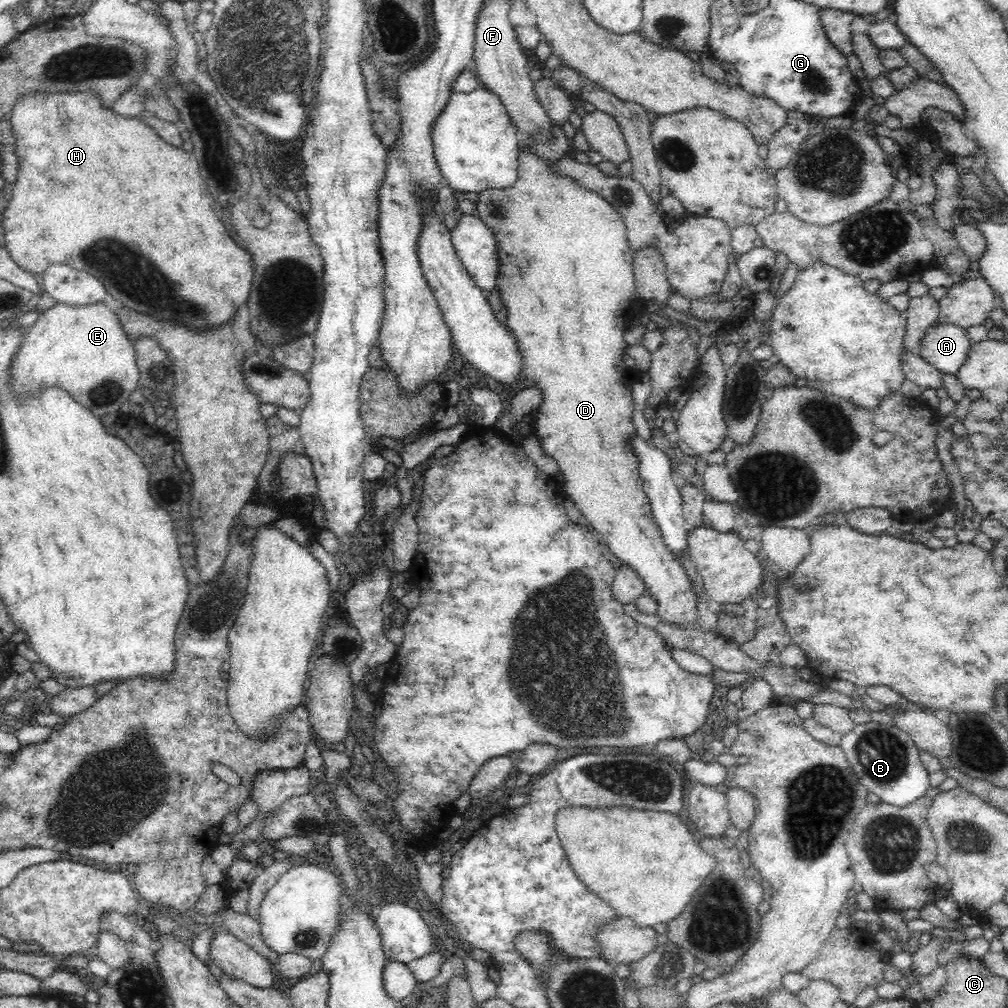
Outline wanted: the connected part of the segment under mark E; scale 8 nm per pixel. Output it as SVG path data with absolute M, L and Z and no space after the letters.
M105 302L91 305L55 306L40 312L36 322L24 334L23 343L15 353L10 366L10 384L18 394L36 393L48 386L64 389L76 403L91 409L99 418L112 412L120 412L120 407L128 402L130 394L139 382L138 367L135 361L135 348L130 337L124 332L119 317L107 307Z

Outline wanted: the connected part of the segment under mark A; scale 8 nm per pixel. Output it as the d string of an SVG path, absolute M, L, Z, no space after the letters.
M937 320L920 344L920 357L944 375L957 375L968 360L971 344L964 329L951 324L940 325Z

